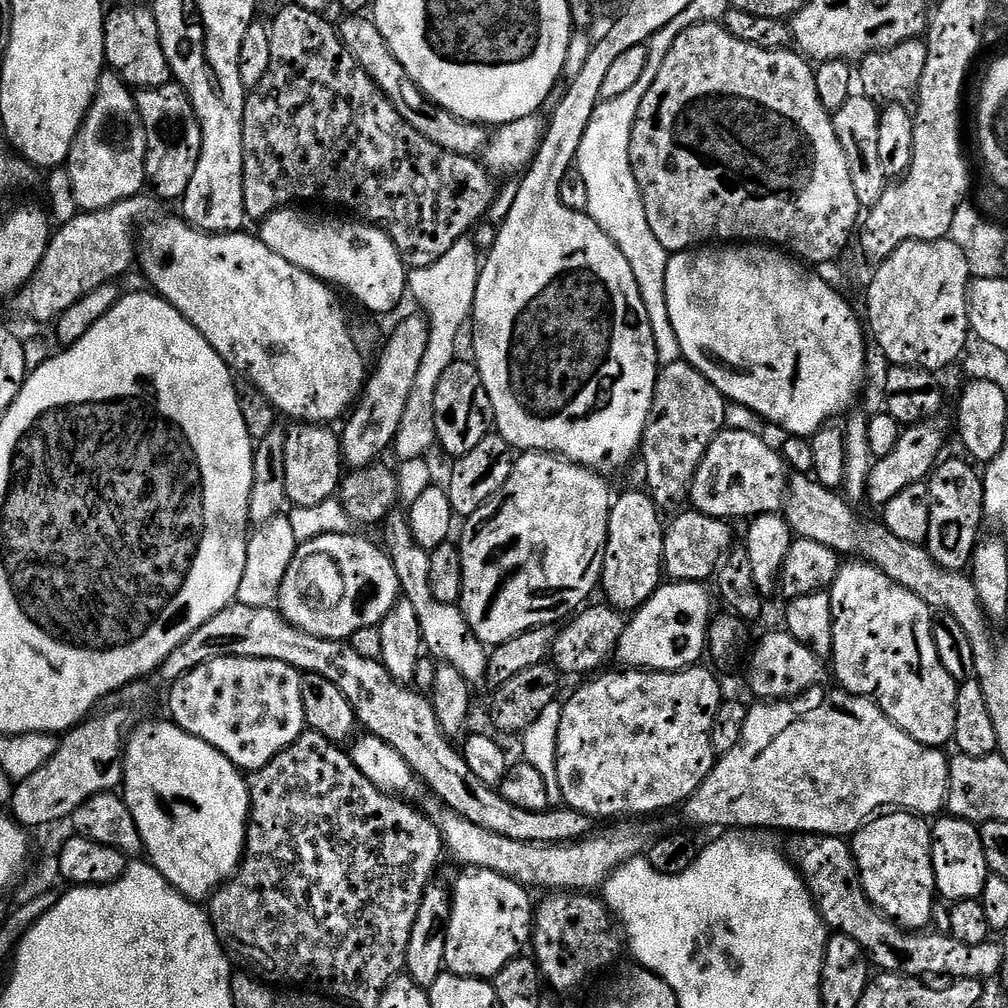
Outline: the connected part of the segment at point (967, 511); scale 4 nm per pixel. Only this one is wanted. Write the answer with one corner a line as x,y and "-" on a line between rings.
967,459
946,460
937,463
932,475
926,480
930,501
926,547
934,562
938,562
938,566
951,572
964,572
971,565
972,553
981,535
980,524
982,525
985,519
983,482
981,473
975,472
971,468
973,465

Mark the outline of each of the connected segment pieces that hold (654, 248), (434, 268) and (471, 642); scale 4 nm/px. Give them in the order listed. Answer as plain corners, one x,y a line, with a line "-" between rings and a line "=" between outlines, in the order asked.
642,74
626,94
605,99
596,105
594,114
586,126
586,134
582,134
582,142
578,146
578,154
574,161
575,171
580,171
580,180
584,183
584,196
588,199
586,211
594,222
613,242
626,254
626,262
630,262
630,270
634,270
634,278
638,282
638,290
642,294
642,302
646,306
646,314
650,314
650,326
654,330
654,342
658,350
661,365
681,363
682,357
678,338
674,334
674,326
670,322
670,314
666,306
666,266
669,252
654,238
654,230
650,230
650,222
646,222
646,206
640,197
640,190
630,166
630,134
634,126
634,118
638,114
638,106
642,106
642,98
650,90
648,76
=
471,239
459,240
438,262
425,268
414,268
408,272
407,291
420,303
419,311
428,312
426,315
427,344
425,356
418,366
417,378
409,395
408,405
402,414
401,426
397,431
394,443
397,461
427,457
428,451
436,444
436,431
432,421
432,403
434,390
438,386
440,376
457,359
456,339
460,331
469,323
474,294
480,277
481,257
476,257
476,248
=
389,515
386,520
388,530
384,536
384,548
392,560
394,570
398,574
400,590
405,601
413,604
420,623
420,638
425,649
428,648
437,656
436,660
449,664
458,670
468,682
485,679
488,669
489,653
480,639
468,628
464,614
456,604
443,604
434,598
430,590
430,564
428,552
419,547
413,540
403,517

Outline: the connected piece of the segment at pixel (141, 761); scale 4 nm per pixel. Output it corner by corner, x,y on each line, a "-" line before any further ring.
171,719
148,720
145,724
138,725
133,732
131,729
127,733
126,743
122,748
122,798
128,803
130,814
134,814
134,822
138,826
140,841
144,843
144,852
152,867
158,869
166,878
168,885
174,891
182,893
187,900
193,902
207,901
212,893
220,885
225,884
239,868
240,862
244,858
244,840
248,837
248,813
250,811
248,781
242,775
241,769
230,762
230,758
226,758
221,752
214,750
214,746
202,742
202,738
194,738
194,734
182,730

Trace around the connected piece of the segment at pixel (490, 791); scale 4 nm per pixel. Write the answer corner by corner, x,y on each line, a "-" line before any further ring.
233,602
224,608
214,618
210,618
198,630
192,634
180,646
165,657
160,665
159,675
164,675
168,682
181,680
190,670
202,666
207,660
222,658
223,656
237,656
238,658
258,658
259,660
273,660
274,662
286,662
291,668
307,674
312,668
320,668
320,676
324,676
329,685
342,693
349,702
354,712
355,721
369,735
382,738
388,745
398,750
402,758
416,773
417,777
428,779
428,784
433,793
443,800
444,805
454,810
462,818
474,822
474,826
482,826
494,834
502,834
502,838
514,838
514,842
542,842
543,844
571,844
574,840
583,840
593,831
593,817
587,816
567,806
549,807
543,812
526,810
514,806
505,796
501,796
495,787
489,786
482,778
478,778
467,768
461,753
456,748
452,749
447,737
442,733
433,703
410,690
411,687
397,682
389,674
380,660
366,659
352,648
351,643
340,640
323,640
317,636
311,636
296,628
275,607
259,608
258,606
246,606

